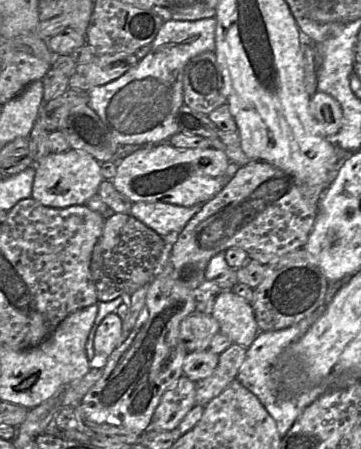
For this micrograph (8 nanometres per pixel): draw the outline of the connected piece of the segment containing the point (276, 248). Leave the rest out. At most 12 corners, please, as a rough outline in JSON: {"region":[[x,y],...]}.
{"region":[[264,161],[241,166],[179,233],[190,290],[231,247],[267,266],[303,248],[318,206]]}

